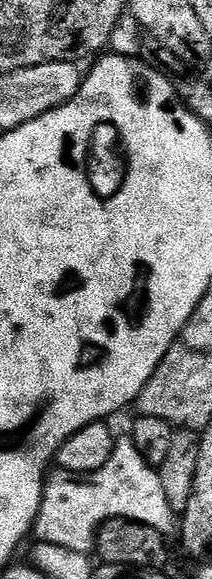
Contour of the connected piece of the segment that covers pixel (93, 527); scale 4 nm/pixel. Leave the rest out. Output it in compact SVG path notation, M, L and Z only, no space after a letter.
M118 439L113 445L107 466L81 475L56 474L45 481L45 493L39 514L33 523L32 535L40 543L67 546L89 554L97 543L97 532L108 520L124 518L151 526L166 534L175 528L175 514L163 494L161 474L145 460L132 439Z

